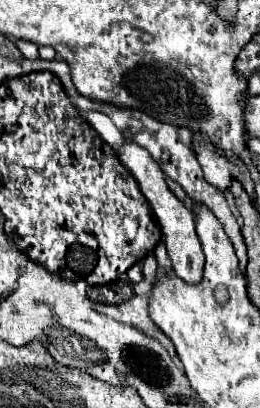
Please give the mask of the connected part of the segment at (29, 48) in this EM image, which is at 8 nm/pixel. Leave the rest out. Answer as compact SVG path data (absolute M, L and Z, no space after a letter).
M18 40L16 46L20 48L20 52L24 54L24 58L28 60L36 60L38 58L38 46L34 42L26 42L26 40Z

